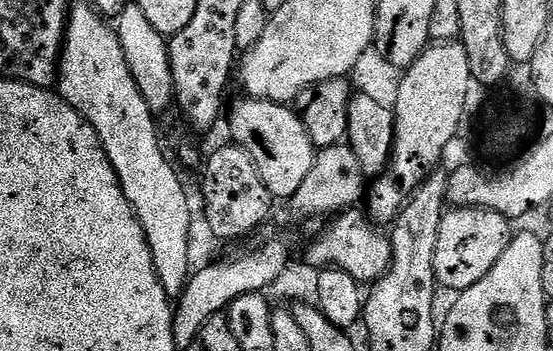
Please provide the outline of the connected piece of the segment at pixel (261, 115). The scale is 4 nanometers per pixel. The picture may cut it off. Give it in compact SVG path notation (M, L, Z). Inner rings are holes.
M239 96L235 103L230 103L231 138L230 141L240 146L253 160L259 169L261 180L265 180L265 188L269 188L272 199L294 199L297 188L309 176L309 168L313 168L317 148L309 140L309 132L305 132L305 124L301 124L299 115L290 105L281 102L270 102L268 98L249 98Z

